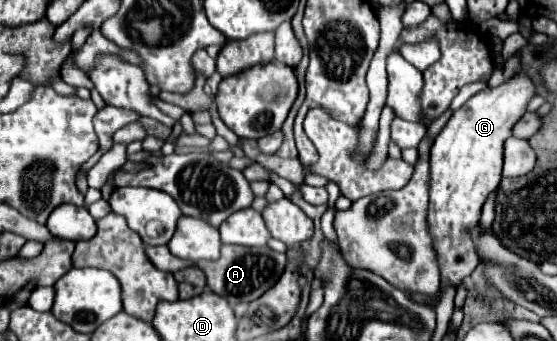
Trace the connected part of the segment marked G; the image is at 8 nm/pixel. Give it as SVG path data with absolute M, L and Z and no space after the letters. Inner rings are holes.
M518 71L498 87L486 87L468 99L446 123L430 149L430 207L428 225L438 253L442 283L458 285L476 265L478 255L466 229L476 227L486 197L502 179L504 141L512 137L512 127L526 113L528 101L536 95L534 81Z

